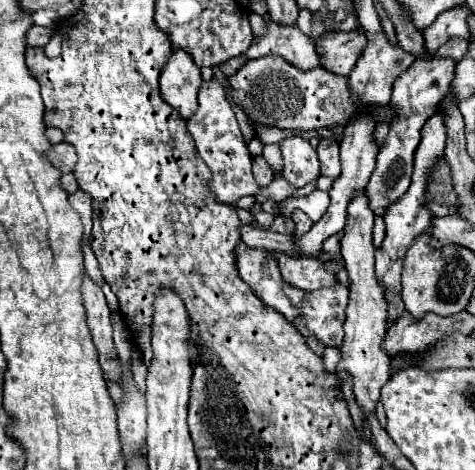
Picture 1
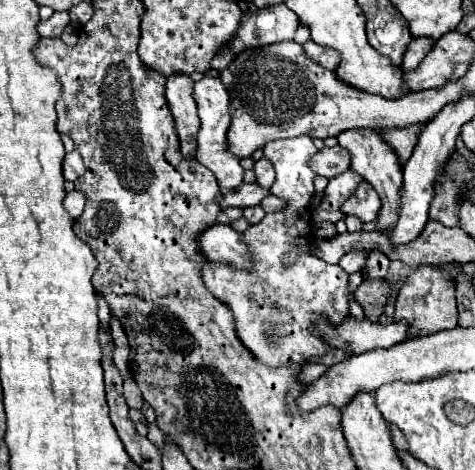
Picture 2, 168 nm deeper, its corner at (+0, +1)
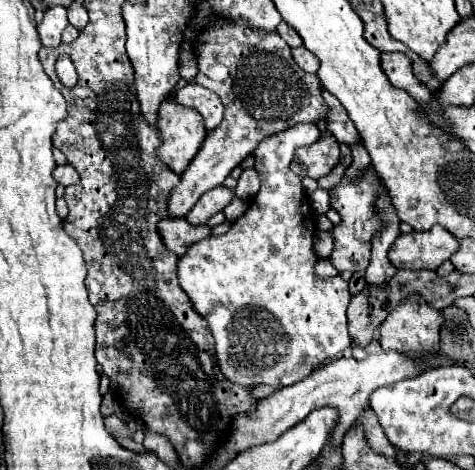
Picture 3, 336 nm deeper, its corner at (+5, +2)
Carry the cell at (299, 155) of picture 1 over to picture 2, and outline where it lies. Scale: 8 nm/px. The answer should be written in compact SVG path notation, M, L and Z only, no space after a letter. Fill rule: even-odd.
M310 136L274 140L264 146L264 158L268 158L276 170L276 182L272 184L270 192L286 202L286 210L266 214L266 218L262 218L262 222L252 224L242 234L242 242L248 246L248 260L252 262L250 270L236 268L228 262L214 262L214 260L206 260L204 268L202 268L202 280L204 280L206 288L210 290L210 294L214 294L214 298L218 298L220 302L226 302L226 306L230 306L230 310L234 314L234 324L238 326L238 338L242 338L242 344L252 350L254 358L266 362L266 366L286 366L286 362L306 364L314 358L326 356L330 350L330 344L324 342L324 338L316 330L318 318L322 316L328 324L342 324L350 314L348 274L340 272L340 266L322 262L320 258L314 258L308 252L308 246L314 240L312 210L308 210L308 208L310 208L310 202L314 196L312 180L316 176L310 170L308 160L316 154L316 150L318 148L314 146L314 140ZM296 248L300 250L300 256L294 262L284 264L284 256Z

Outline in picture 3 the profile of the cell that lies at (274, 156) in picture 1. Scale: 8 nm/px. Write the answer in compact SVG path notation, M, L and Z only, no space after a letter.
M245 169L243 175L239 177L239 183L235 187L235 193L243 201L251 201L257 195L259 187L261 187L261 179L257 175L257 169Z

